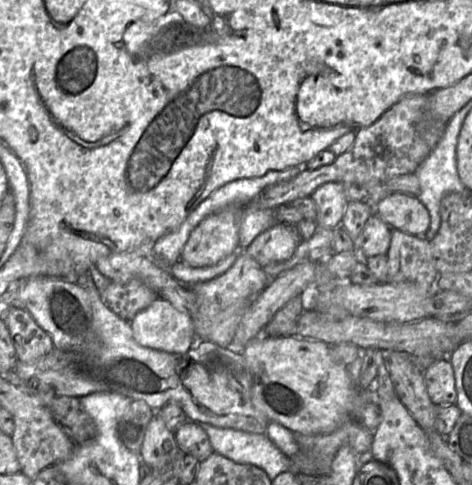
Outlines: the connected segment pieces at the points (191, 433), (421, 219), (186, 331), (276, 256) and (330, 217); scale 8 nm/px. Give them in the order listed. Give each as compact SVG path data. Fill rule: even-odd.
M187 420L174 432L174 436L179 450L194 456L199 462L214 452L208 435L197 422Z
M393 193L381 200L374 214L384 220L392 230L400 230L417 237L425 237L430 227L426 207L416 196Z
M162 298L138 312L130 324L134 339L148 348L181 354L196 343L191 315Z
M276 223L256 237L243 251L263 268L291 258L300 242L295 225Z
M325 183L314 191L311 198L317 207L318 228L335 229L339 227L349 202L343 183Z

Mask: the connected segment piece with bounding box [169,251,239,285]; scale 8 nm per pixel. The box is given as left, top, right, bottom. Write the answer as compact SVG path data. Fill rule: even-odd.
M239 251L228 255L215 265L206 267L192 267L179 260L169 268L169 272L178 282L192 285L212 280L226 273L234 265L238 256Z

